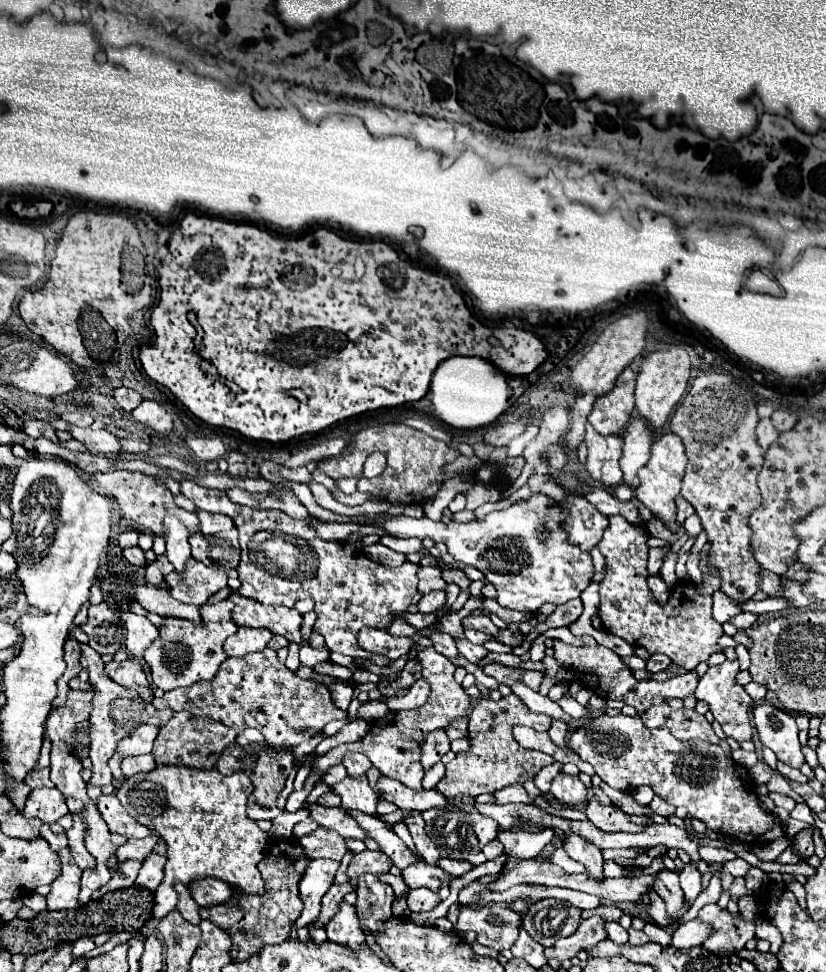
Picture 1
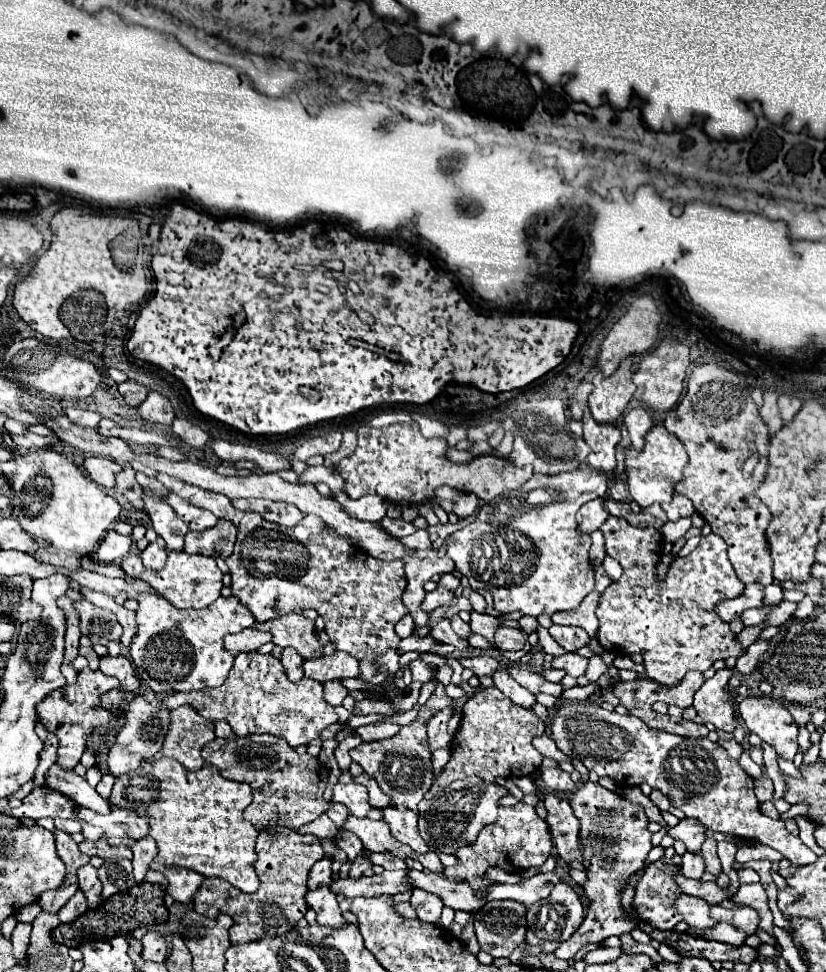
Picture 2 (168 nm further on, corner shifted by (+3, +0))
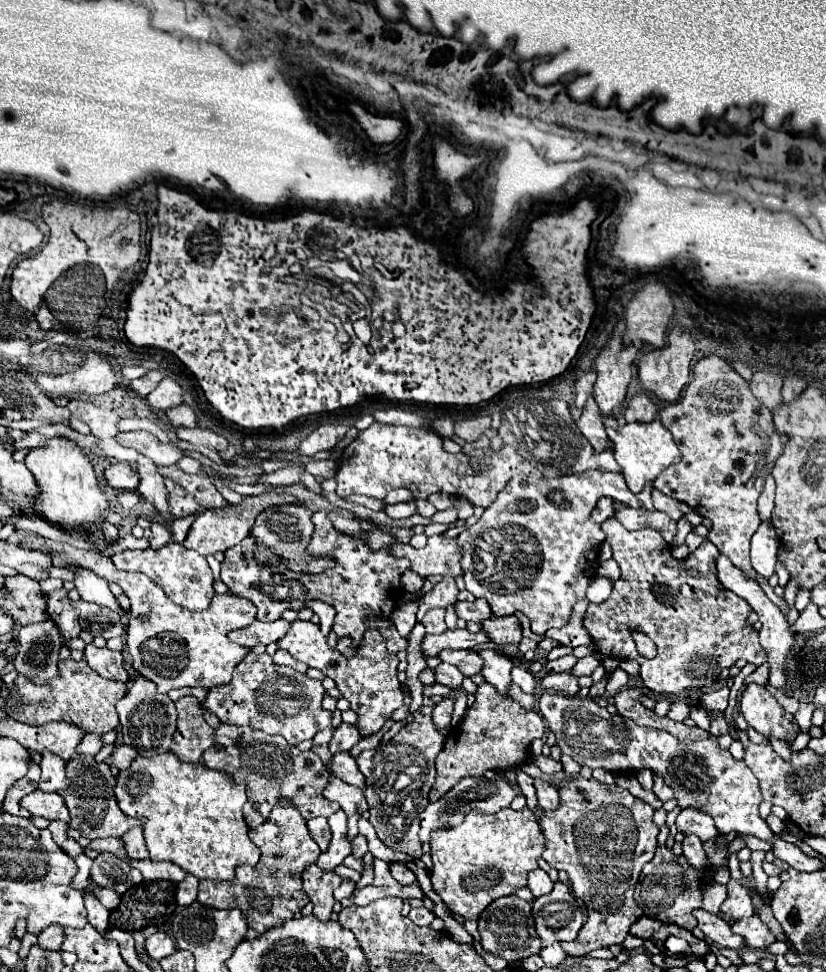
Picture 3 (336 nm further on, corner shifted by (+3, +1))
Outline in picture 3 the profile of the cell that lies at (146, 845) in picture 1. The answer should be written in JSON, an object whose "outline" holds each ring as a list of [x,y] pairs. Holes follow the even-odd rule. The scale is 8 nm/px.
{"outline":[[[75,753],[69,761],[67,761],[67,779],[69,779],[69,789],[61,789],[59,795],[63,797],[71,821],[69,827],[77,829],[81,833],[81,837],[87,839],[97,839],[97,837],[121,837],[127,829],[143,825],[143,819],[131,819],[127,817],[115,799],[113,787],[115,787],[115,777],[109,771],[107,763],[97,763],[91,755],[79,755]]]}

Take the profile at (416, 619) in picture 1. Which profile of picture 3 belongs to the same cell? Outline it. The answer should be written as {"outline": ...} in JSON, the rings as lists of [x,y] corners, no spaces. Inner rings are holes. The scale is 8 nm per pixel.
{"outline":[[[475,599],[473,603],[459,601],[459,603],[455,603],[455,609],[457,609],[457,615],[459,615],[461,619],[465,619],[467,623],[469,623],[469,621],[481,623],[481,621],[493,617],[491,607],[489,607],[487,601],[483,601],[483,599]]]}

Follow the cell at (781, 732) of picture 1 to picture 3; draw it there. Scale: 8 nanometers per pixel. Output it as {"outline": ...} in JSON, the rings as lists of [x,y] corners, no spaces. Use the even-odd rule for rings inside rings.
{"outline":[[[749,683],[745,687],[739,699],[739,711],[755,731],[767,737],[773,735],[791,743],[799,733],[795,717],[787,713],[763,685]]]}

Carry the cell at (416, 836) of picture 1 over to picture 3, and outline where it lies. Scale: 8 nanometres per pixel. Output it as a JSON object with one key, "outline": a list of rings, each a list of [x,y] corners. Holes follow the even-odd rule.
{"outline":[[[421,707],[411,721],[385,745],[363,751],[357,757],[359,771],[365,775],[365,799],[369,803],[369,821],[377,837],[393,851],[419,859],[423,855],[419,841],[419,813],[427,805],[427,793],[435,781],[435,757],[443,749],[445,737],[431,719],[431,707]]]}

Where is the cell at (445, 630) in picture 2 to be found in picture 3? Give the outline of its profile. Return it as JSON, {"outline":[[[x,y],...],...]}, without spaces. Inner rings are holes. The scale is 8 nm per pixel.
{"outline":[[[431,609],[431,611],[427,611],[425,617],[423,617],[423,625],[425,625],[427,633],[443,633],[443,631],[447,631],[445,609]]]}

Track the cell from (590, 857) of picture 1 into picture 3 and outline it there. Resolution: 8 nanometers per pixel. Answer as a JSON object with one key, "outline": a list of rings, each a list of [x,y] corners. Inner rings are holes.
{"outline":[[[535,779],[533,781],[535,785],[535,791],[537,791],[537,801],[539,801],[539,807],[545,809],[545,811],[551,811],[557,807],[559,803],[559,795],[557,795],[557,789],[551,787],[547,781],[539,781]]]}

